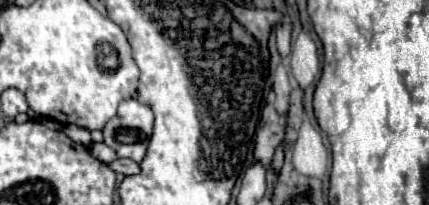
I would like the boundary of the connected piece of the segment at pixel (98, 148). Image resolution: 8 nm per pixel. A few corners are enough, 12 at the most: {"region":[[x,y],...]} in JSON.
{"region":[[93,143],[89,151],[107,165],[117,159],[105,143]]}

